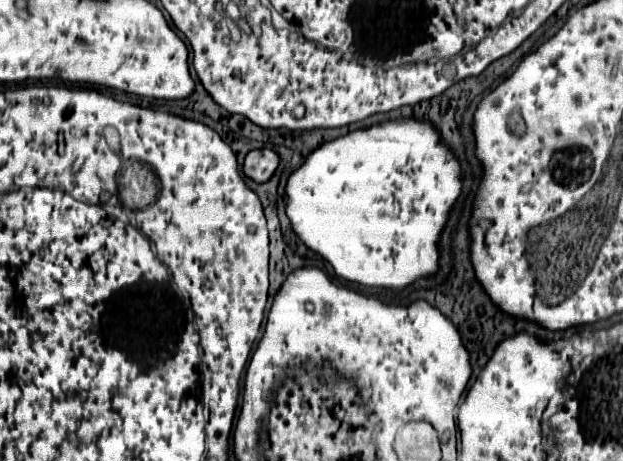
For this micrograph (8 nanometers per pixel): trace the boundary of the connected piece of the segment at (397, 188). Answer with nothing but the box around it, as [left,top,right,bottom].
[287,121,461,289]

